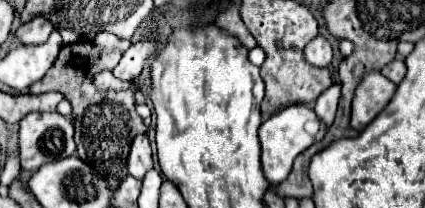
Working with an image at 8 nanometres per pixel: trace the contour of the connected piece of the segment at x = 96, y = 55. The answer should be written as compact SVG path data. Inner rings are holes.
M78 42L72 46L64 46L60 50L58 60L48 70L48 74L30 86L32 94L42 94L46 90L58 90L66 96L66 100L72 104L72 124L76 128L76 146L80 160L88 162L102 178L108 178L108 188L112 192L118 190L120 182L128 176L126 172L126 160L128 150L132 144L132 138L138 134L146 134L146 126L142 118L134 110L134 90L122 90L122 92L100 92L92 84L92 76L104 68L112 70L118 60L120 52L104 52L102 48L90 44L90 42Z

